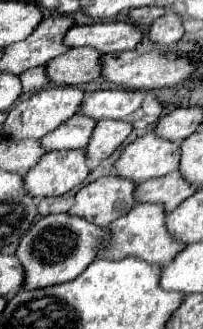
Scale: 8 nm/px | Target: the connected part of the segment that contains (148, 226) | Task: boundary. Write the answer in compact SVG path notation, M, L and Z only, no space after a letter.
M136 204L126 216L122 216L110 224L110 232L112 232L110 242L108 242L106 250L102 252L104 256L100 256L100 258L108 258L108 260L120 260L124 256L138 256L150 264L166 266L186 246L186 244L174 240L170 236L170 232L166 230L166 212L164 212L162 204Z

